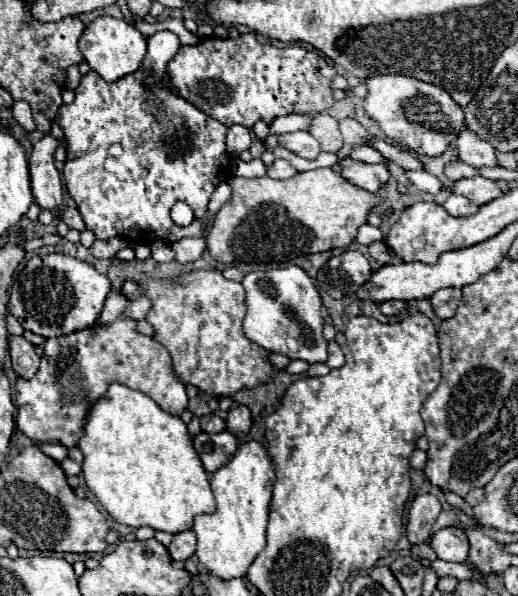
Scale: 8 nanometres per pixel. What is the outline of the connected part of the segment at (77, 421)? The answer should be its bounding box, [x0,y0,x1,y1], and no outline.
[17,315,187,447]

